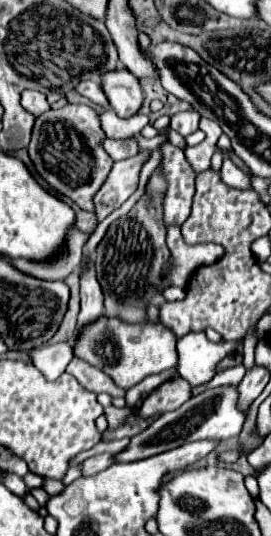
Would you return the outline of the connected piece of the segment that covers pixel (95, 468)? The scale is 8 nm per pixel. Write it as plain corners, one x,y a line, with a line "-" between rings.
97,454
97,456
93,456
93,458
83,460
79,466
81,466
81,474
83,474
83,476
93,476
93,474
105,470
105,468
111,466
111,464
113,464
111,454

